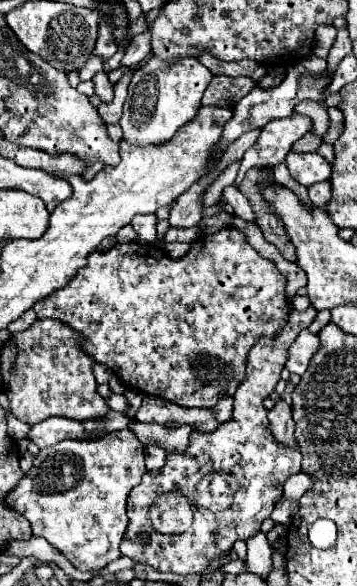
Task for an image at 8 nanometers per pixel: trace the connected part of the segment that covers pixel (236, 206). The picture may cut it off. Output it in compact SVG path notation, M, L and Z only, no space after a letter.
M234 186L224 188L224 198L226 198L226 204L232 206L234 216L242 218L244 222L252 222L252 224L256 222L256 216L254 216L254 212L252 212L252 206L250 206L248 198L246 198L238 188L234 188Z

